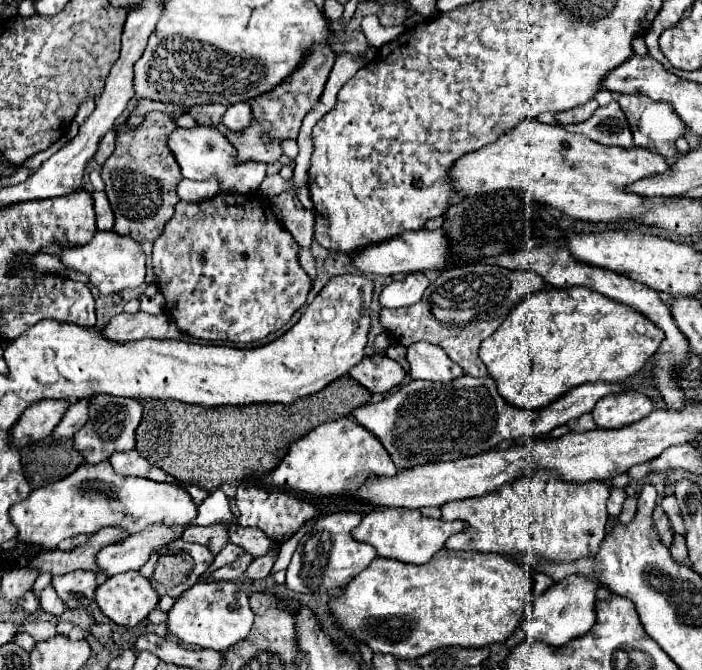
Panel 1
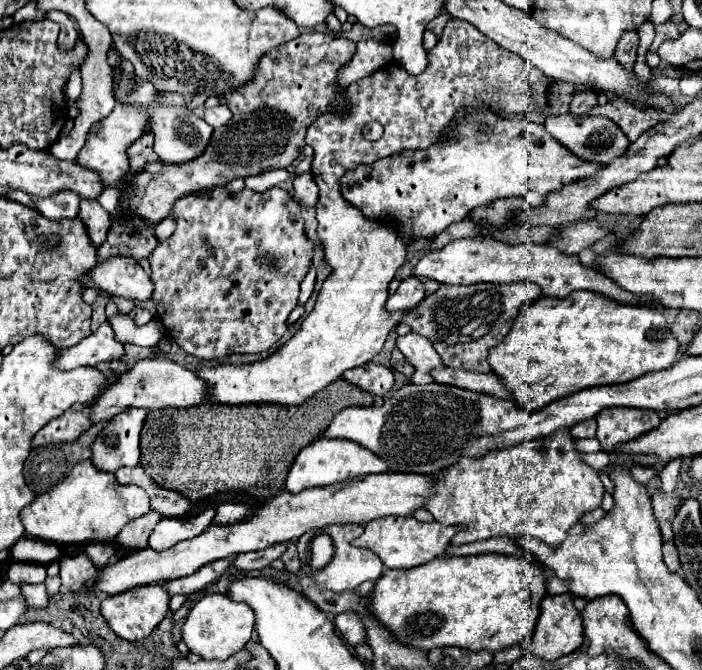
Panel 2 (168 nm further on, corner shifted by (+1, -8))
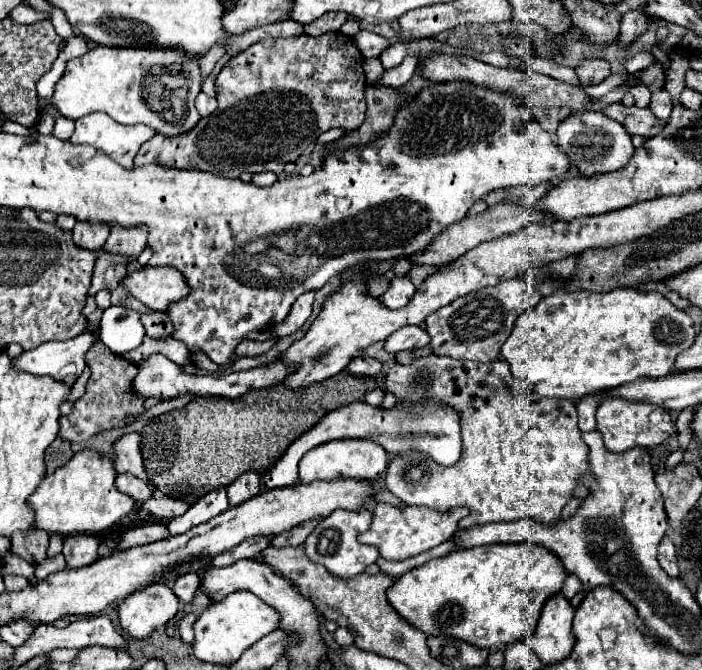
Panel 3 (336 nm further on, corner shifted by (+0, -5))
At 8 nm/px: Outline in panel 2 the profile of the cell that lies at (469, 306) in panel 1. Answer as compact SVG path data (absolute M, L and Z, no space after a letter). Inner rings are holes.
M528 281L508 285L440 285L438 291L428 295L416 309L406 313L402 317L402 323L406 323L412 329L412 333L428 337L434 343L434 349L438 351L446 367L488 373L488 349L504 339L504 335L512 327L512 321L518 317L520 307L532 303L538 297L542 297L540 287Z

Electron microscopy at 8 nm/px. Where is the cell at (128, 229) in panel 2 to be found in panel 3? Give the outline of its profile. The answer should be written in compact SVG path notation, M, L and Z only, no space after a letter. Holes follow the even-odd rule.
M101 250L99 258L95 262L89 296L95 296L99 290L113 292L125 278L127 264L129 264L127 256L117 256L117 254L109 254L109 252Z

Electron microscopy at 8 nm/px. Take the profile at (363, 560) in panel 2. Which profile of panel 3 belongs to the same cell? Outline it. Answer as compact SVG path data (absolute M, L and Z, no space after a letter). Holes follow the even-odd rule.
M361 506L361 510L335 510L333 514L329 514L327 518L323 518L317 528L309 534L307 542L305 542L305 552L307 556L317 562L317 564L323 564L331 574L335 574L337 578L353 578L357 574L361 574L369 564L373 564L379 556L377 548L375 546L367 546L367 544L361 544L357 540L359 532L365 532L371 524L371 508L369 506ZM325 532L331 532L331 552L321 552L319 548L319 542L321 542L321 536Z

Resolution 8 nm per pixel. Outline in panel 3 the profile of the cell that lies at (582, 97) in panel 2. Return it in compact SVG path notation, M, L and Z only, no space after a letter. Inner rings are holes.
M589 58L589 60L583 60L583 62L575 68L577 74L579 74L579 80L581 80L581 88L603 82L603 80L611 74L609 68L611 68L611 64L605 62L603 58Z

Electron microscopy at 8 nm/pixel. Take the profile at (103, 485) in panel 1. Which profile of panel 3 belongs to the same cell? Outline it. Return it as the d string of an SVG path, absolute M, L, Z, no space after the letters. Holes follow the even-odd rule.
M89 448L77 452L57 472L47 474L41 480L41 486L37 486L37 490L29 496L29 506L35 510L37 528L47 530L49 534L61 532L63 536L77 532L105 532L117 524L119 518L127 516L133 510L133 504L133 498L115 488L113 460Z

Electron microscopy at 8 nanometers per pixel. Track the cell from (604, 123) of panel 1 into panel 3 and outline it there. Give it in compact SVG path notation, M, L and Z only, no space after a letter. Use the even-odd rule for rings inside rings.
M583 112L565 118L557 128L557 138L561 150L571 158L577 170L585 176L613 172L625 166L635 152L631 136L625 132L625 128L617 124L617 120L605 116L603 112Z

